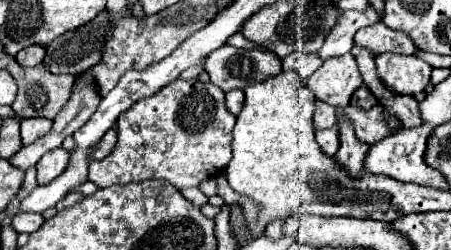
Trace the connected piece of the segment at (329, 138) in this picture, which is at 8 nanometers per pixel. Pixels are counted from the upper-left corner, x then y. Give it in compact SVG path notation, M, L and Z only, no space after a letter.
M334 125L332 129L322 129L316 131L316 141L320 145L320 151L328 157L334 157L338 147L340 147L340 139L338 139L338 127Z

